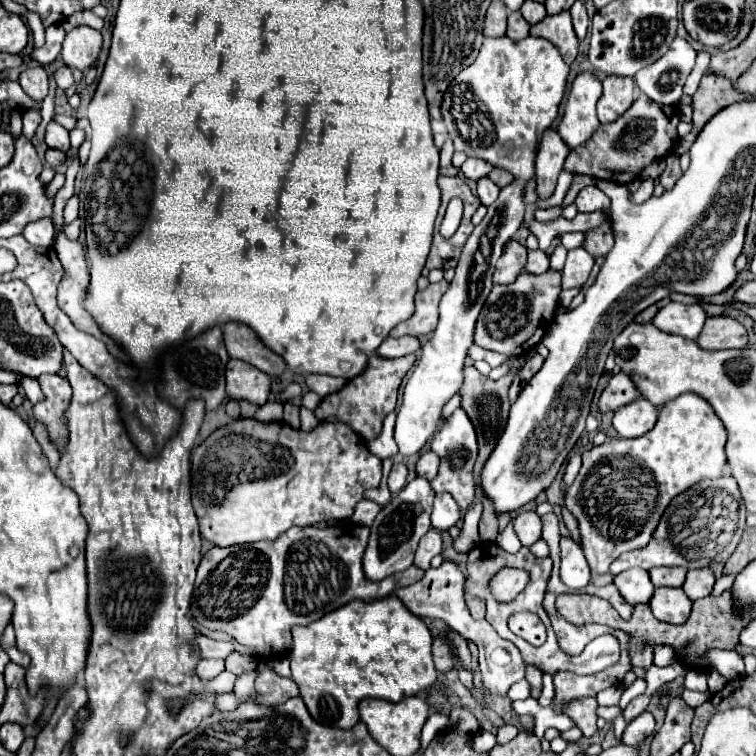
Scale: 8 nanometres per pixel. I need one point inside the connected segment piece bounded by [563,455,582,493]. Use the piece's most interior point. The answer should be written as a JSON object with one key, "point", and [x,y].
{"point":[574,464]}

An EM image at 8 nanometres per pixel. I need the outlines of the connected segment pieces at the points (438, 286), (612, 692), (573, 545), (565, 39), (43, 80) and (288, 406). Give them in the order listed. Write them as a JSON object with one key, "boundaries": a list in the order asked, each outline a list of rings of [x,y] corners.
{"boundaries":[[[[446,279],[428,285],[424,291],[416,293],[416,311],[408,321],[398,323],[392,331],[390,337],[402,337],[402,335],[428,335],[434,331],[438,325],[438,303],[442,295],[446,293],[446,287],[450,283]]],[[[614,685],[614,687],[610,687],[610,689],[600,691],[600,695],[596,697],[596,701],[598,701],[600,705],[606,705],[606,707],[608,707],[608,705],[618,705],[622,691],[624,691],[622,685]]],[[[566,535],[560,539],[560,551],[562,551],[562,567],[560,567],[562,581],[576,591],[586,587],[592,577],[580,545],[570,535]]],[[[562,11],[558,15],[548,15],[540,23],[532,25],[530,27],[530,35],[532,37],[544,37],[550,43],[554,43],[556,49],[560,51],[564,63],[570,65],[576,59],[578,39],[574,35],[572,19],[570,19],[570,13],[568,11]]],[[[42,65],[38,67],[28,67],[20,73],[18,83],[22,85],[24,93],[34,99],[34,101],[42,101],[48,95],[48,73],[44,71]]],[[[290,402],[284,404],[283,422],[288,423],[289,426],[299,429],[300,428],[300,407],[295,406]]]]}

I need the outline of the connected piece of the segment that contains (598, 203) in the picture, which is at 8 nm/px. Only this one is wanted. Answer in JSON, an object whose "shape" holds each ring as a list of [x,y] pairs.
{"shape":[[[584,187],[578,197],[576,197],[576,207],[578,211],[584,211],[584,213],[590,213],[590,211],[596,211],[596,209],[604,209],[610,205],[610,199],[598,189],[598,187]]]}

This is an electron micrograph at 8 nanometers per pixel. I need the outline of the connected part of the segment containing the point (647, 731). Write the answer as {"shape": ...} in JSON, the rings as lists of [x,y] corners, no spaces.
{"shape":[[[646,711],[646,713],[642,713],[640,717],[636,717],[632,723],[628,723],[626,725],[626,729],[624,729],[624,743],[626,745],[640,745],[648,735],[652,735],[654,733],[654,727],[656,727],[656,719],[654,719],[654,715],[650,713],[650,711]]]}

